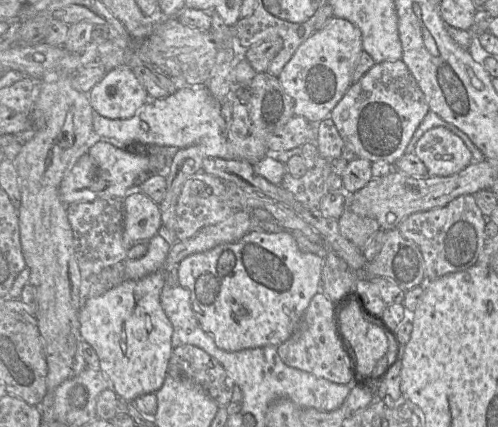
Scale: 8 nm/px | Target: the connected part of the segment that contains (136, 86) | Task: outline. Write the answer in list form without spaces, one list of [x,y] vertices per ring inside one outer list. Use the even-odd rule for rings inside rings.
[[[127,65],[110,70],[87,96],[93,110],[109,119],[131,118],[149,101],[146,90]]]

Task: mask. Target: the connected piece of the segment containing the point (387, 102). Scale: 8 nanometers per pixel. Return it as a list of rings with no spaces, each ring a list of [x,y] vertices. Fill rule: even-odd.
[[[400,59],[375,63],[359,81],[351,84],[329,117],[357,157],[394,164],[405,154],[406,146],[429,111],[423,92]]]

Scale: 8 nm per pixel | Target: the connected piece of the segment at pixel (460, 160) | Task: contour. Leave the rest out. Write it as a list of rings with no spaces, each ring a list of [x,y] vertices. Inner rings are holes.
[[[442,126],[426,131],[413,154],[424,163],[428,176],[453,175],[472,161],[472,153],[462,139]]]

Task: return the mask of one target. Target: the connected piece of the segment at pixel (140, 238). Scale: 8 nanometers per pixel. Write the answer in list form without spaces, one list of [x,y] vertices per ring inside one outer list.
[[[140,190],[131,191],[122,200],[122,205],[126,245],[148,241],[158,234],[162,226],[160,209],[148,196]]]

